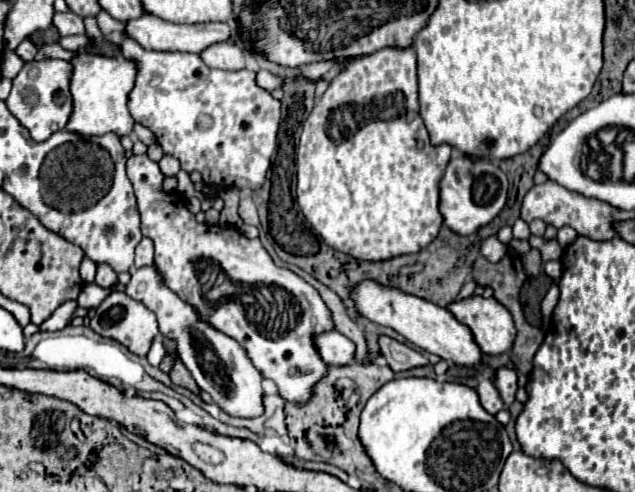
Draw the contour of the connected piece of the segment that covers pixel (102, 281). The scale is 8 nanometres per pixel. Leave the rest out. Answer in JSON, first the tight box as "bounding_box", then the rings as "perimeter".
{"bounding_box":[96,263,116,287],"perimeter":[[[100,263],[98,269],[96,269],[96,283],[98,283],[100,287],[116,285],[116,271],[114,271],[110,265]]]}

